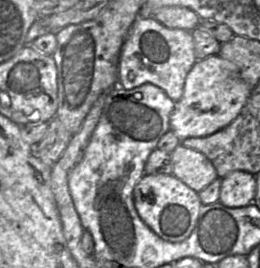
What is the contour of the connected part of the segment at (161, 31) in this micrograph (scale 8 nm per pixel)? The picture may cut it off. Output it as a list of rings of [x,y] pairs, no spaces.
[[[140,16],[133,23],[122,46],[118,86],[131,90],[143,84],[153,84],[176,103],[182,97],[186,77],[197,61],[190,31],[166,28],[152,16]]]

